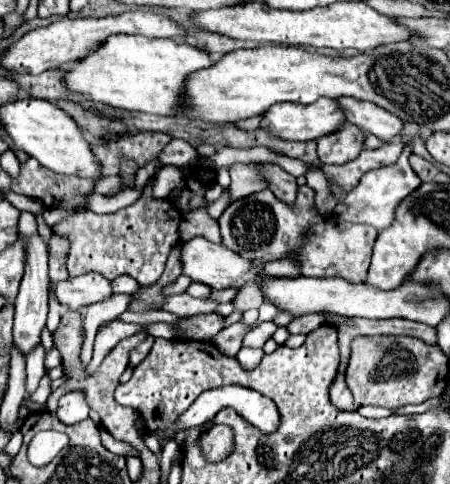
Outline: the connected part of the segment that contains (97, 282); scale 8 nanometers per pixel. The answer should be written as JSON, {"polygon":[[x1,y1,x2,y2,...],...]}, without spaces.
{"polygon":[[89,272,89,274,77,276,77,278,59,282,59,284,51,284,51,286,53,286,59,302,73,310,79,310,79,308,95,304,95,302,109,300,113,296,111,280,107,280,99,272]]}

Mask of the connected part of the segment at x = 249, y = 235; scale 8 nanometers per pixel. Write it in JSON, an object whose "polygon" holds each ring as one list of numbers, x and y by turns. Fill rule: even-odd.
{"polygon":[[305,184,299,186,293,206,281,202,269,190,261,190,253,196,235,200,219,218,223,244,247,260,261,258,263,262,271,262,295,252,299,256,303,276,343,276,353,284,363,282,371,264,377,230,369,225,352,224,335,217,325,219,315,216,311,212,313,198,315,190],[307,228,311,228,311,236,305,236]]}

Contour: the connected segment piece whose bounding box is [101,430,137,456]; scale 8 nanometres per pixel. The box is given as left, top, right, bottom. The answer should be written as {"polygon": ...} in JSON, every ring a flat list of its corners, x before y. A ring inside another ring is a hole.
{"polygon":[[101,430,101,442,103,442,103,446,105,446,109,452,113,452,113,454,123,456,123,454,127,454,127,452,129,452,129,454,135,454,135,456,137,456,137,452,135,452,129,444,115,440,107,430]]}

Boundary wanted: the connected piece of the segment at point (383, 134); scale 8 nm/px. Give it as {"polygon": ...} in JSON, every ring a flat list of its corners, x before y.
{"polygon":[[341,96,335,100,343,110,345,120,359,126,363,132,375,134,385,142,401,134,401,128,403,128,401,118,379,108,377,104,371,104,367,100,357,100,351,96]]}

